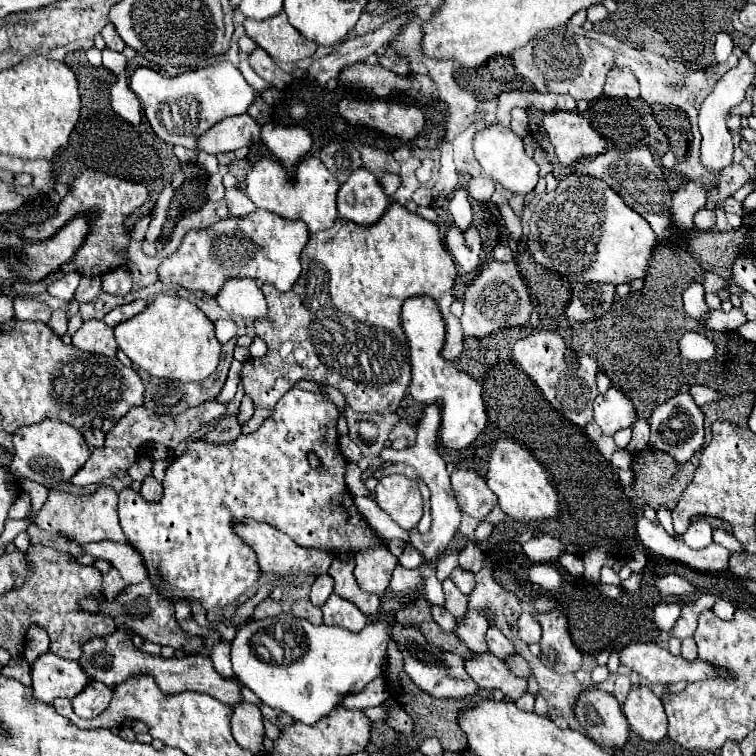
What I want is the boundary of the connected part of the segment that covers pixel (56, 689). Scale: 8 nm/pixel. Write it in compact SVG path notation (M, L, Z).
M46 652L32 662L32 692L34 700L52 704L56 698L74 698L84 684L90 682L78 662L64 660Z

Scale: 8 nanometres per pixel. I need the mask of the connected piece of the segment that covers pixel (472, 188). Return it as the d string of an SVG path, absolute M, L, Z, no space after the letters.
M476 176L468 182L468 194L478 202L488 202L494 194L494 182L488 176Z

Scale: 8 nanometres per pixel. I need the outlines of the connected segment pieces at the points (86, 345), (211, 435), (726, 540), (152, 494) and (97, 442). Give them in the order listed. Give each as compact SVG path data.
M98 318L84 322L82 328L72 336L72 344L84 352L100 354L106 358L116 358L116 350L118 350L112 328Z
M230 414L226 418L222 418L214 430L206 432L202 438L206 438L208 442L228 442L234 440L240 434L242 426L238 422L238 414Z
M716 529L713 531L713 540L727 548L731 553L732 552L745 552L742 544L734 538L734 536L725 531L725 530L720 530Z
M150 474L150 476L146 476L146 480L142 482L142 496L148 500L148 502L156 502L156 500L160 500L160 496L162 496L162 484Z
M88 428L84 430L84 438L90 446L104 446L104 432L100 428Z

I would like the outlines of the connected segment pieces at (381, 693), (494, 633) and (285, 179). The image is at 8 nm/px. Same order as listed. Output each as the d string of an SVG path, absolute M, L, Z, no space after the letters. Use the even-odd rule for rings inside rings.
M374 680L372 684L368 684L368 688L364 688L360 694L352 694L348 696L348 700L344 700L342 706L346 708L372 708L372 706L380 706L380 702L384 702L384 696L388 696L386 684L384 680Z
M490 626L488 632L486 632L486 642L488 642L488 648L494 656L498 658L506 658L508 654L514 652L514 646L512 642L496 628L496 626Z
M304 156L298 162L294 178L290 178L288 172L282 168L282 164L278 164L274 158L262 158L260 162L256 162L246 178L246 194L256 204L256 208L274 212L286 220L300 220L308 226L310 234L328 230L336 222L338 188L340 184L336 182L336 178L324 168L320 158L314 156Z

